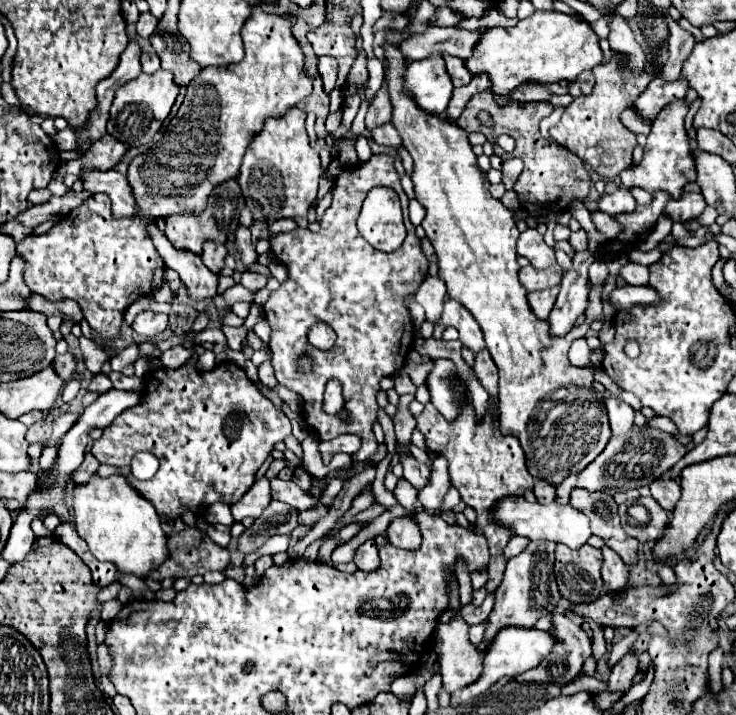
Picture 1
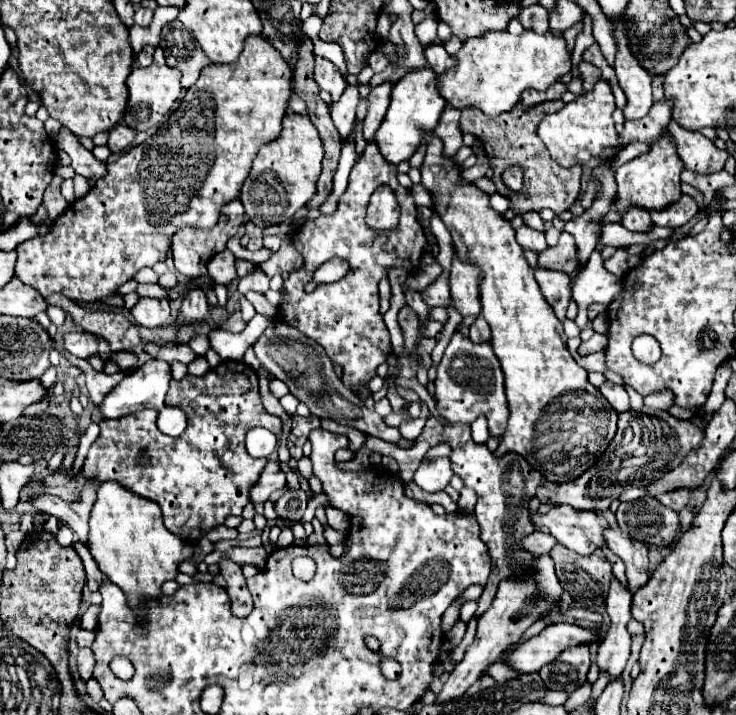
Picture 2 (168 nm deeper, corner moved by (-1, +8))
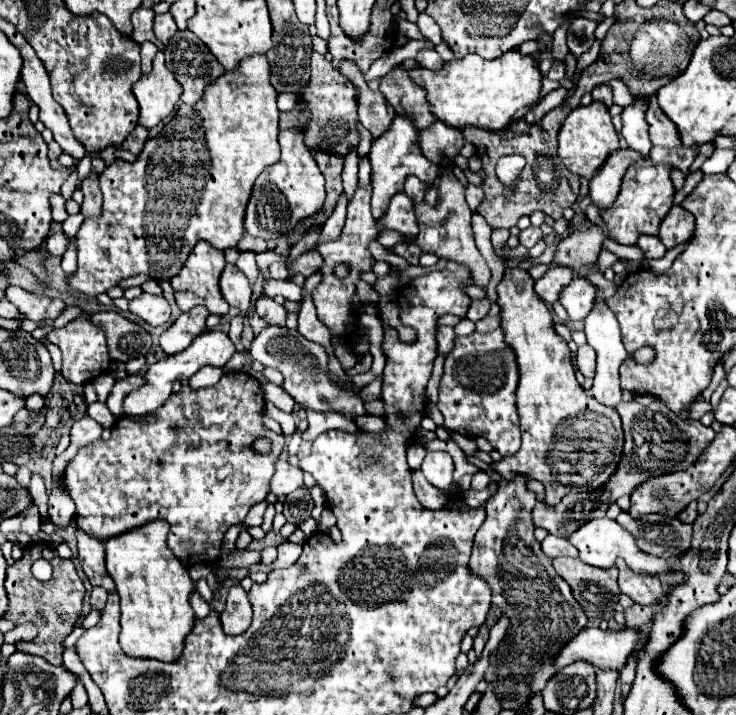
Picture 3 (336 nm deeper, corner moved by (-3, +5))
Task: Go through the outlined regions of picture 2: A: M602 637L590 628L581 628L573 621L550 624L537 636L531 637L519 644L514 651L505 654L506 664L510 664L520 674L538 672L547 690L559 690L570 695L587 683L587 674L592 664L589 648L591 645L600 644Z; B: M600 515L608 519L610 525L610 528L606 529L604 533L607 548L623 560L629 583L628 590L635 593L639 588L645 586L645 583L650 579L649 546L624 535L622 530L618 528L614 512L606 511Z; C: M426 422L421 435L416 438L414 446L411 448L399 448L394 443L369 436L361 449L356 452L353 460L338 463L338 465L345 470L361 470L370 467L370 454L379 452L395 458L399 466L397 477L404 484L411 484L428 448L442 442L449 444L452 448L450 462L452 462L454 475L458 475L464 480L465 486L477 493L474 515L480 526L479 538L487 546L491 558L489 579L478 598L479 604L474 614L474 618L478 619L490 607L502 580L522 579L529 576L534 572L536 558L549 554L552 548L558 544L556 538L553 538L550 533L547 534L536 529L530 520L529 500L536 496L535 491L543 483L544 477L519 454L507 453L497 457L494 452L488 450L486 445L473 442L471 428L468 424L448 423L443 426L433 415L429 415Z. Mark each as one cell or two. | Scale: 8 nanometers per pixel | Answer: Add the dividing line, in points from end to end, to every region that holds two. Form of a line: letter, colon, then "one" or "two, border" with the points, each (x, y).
A: two, border (589, 647), (586, 643), (567, 647), (538, 672)
B: one
C: two, border (535, 528), (520, 542), (524, 549), (537, 557)

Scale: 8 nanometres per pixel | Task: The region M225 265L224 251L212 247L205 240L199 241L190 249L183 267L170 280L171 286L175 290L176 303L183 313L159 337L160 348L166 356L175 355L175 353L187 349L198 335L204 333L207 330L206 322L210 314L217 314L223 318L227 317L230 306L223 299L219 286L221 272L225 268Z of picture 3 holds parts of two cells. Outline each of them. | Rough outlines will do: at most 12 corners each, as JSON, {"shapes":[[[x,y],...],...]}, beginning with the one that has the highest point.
{"shapes":[[[205,240],[170,280],[181,312],[204,305],[227,317],[224,251]],[[204,305],[179,315],[159,337],[166,356],[187,349],[207,330]]]}

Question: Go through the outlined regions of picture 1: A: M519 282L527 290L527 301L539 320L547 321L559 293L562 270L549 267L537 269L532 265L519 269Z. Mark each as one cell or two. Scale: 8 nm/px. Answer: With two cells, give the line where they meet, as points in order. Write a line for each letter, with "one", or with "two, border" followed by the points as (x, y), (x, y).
A: two, border (558, 287), (552, 286), (545, 289), (532, 290), (527, 293)

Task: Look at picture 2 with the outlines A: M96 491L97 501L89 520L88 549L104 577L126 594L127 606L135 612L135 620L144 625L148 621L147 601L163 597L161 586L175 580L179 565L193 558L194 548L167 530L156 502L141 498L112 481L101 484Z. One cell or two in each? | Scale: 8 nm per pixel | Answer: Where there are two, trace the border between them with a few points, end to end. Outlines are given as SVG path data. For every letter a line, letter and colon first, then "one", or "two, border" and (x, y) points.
A: one

